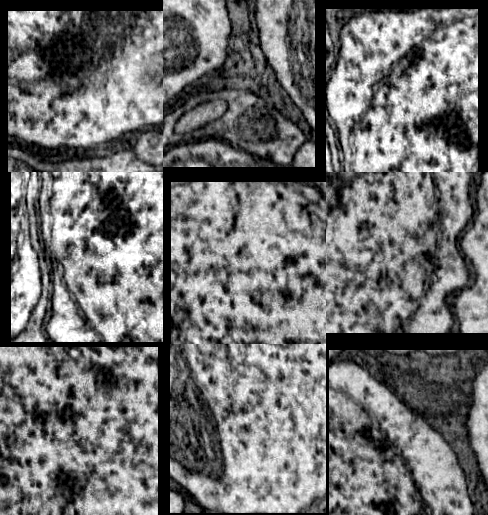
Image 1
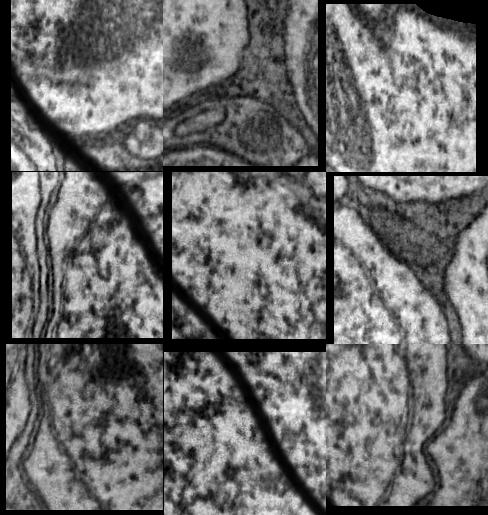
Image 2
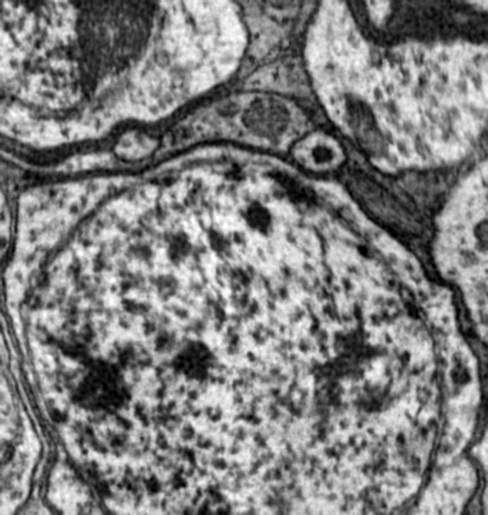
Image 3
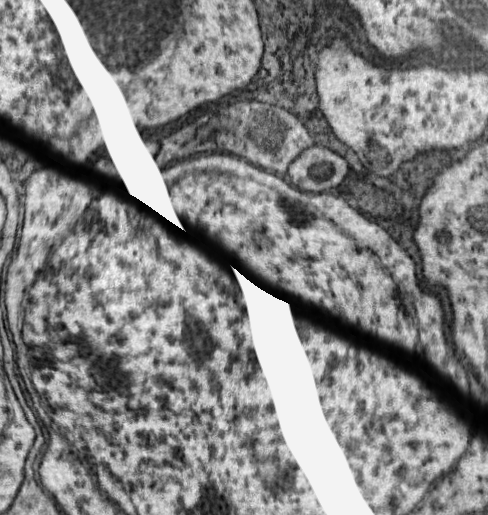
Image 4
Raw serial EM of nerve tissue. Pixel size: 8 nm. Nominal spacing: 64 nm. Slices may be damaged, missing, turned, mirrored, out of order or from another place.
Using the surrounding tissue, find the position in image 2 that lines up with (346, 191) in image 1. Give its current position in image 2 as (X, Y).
(320, 402)

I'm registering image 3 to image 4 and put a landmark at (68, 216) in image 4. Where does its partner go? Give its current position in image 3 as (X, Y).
(58, 232)

